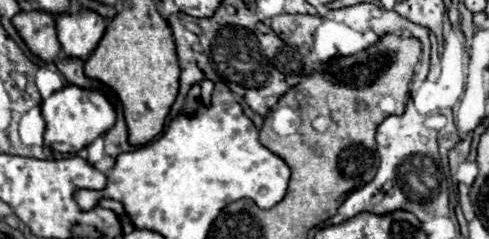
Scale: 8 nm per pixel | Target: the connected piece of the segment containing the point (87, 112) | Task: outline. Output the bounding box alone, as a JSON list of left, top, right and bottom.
[42,85,116,153]

